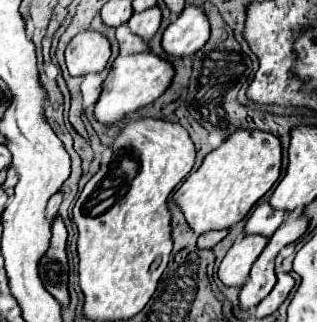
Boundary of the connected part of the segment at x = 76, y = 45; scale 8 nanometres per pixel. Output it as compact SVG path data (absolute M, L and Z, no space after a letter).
M79 32L65 50L65 62L71 76L101 72L111 56L109 40L99 32Z

